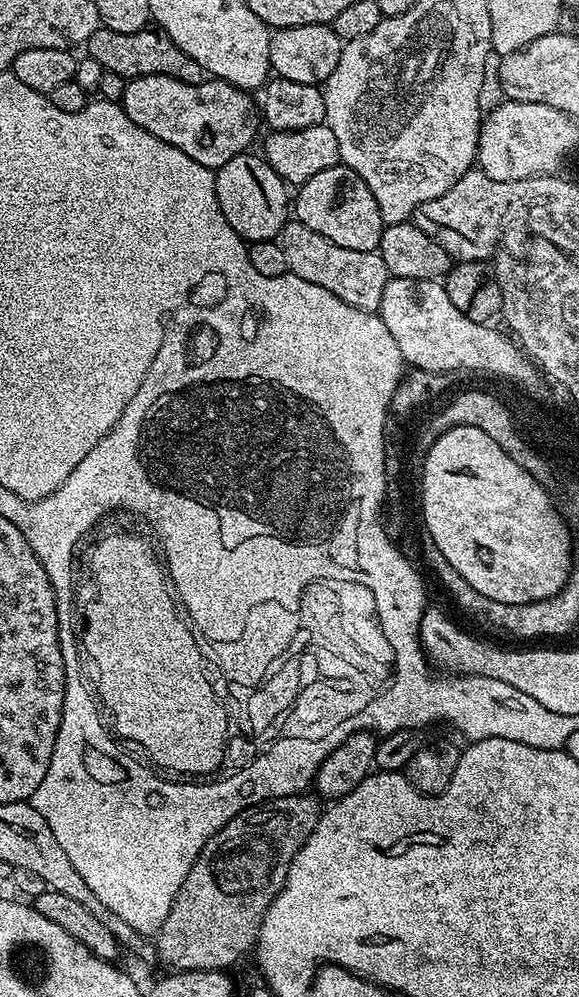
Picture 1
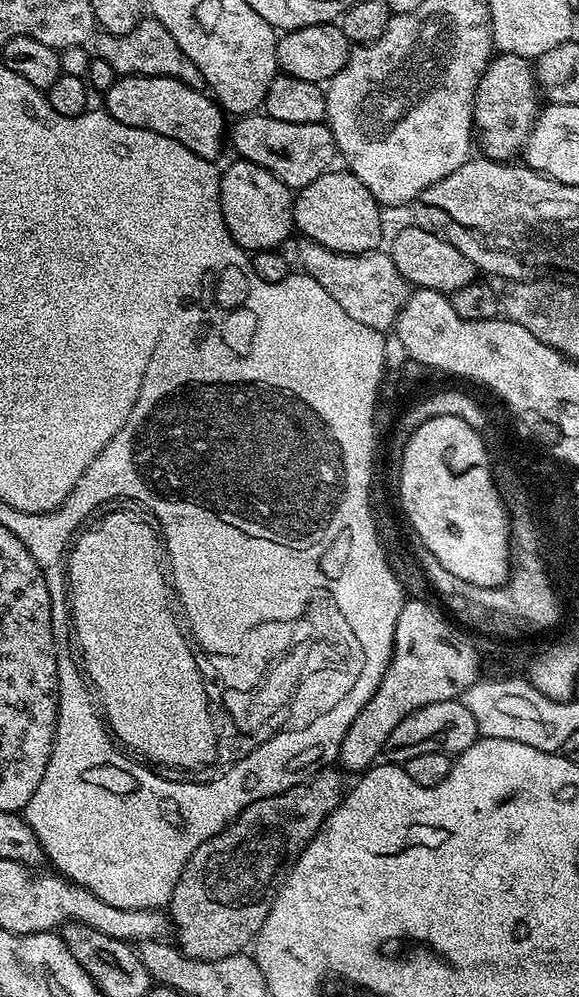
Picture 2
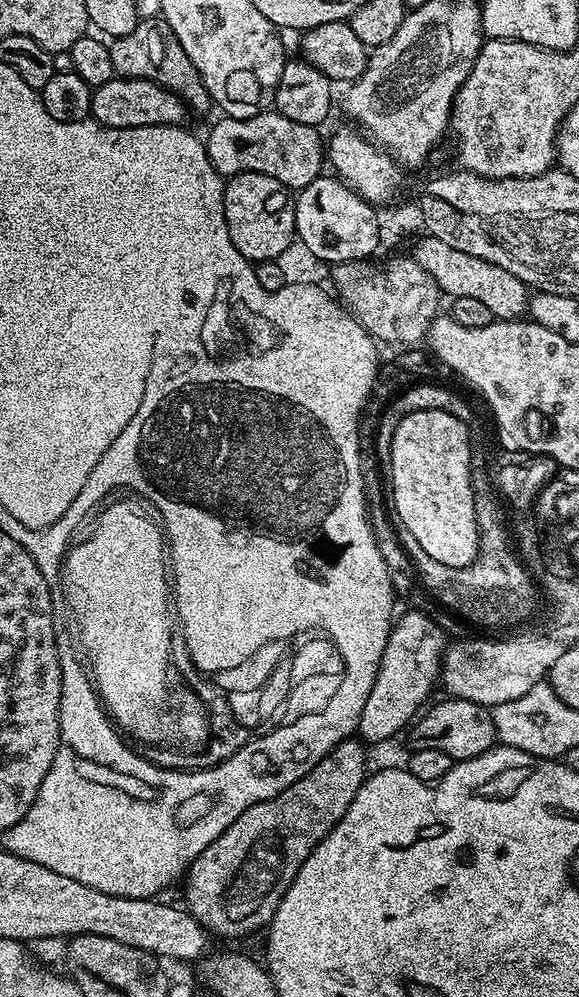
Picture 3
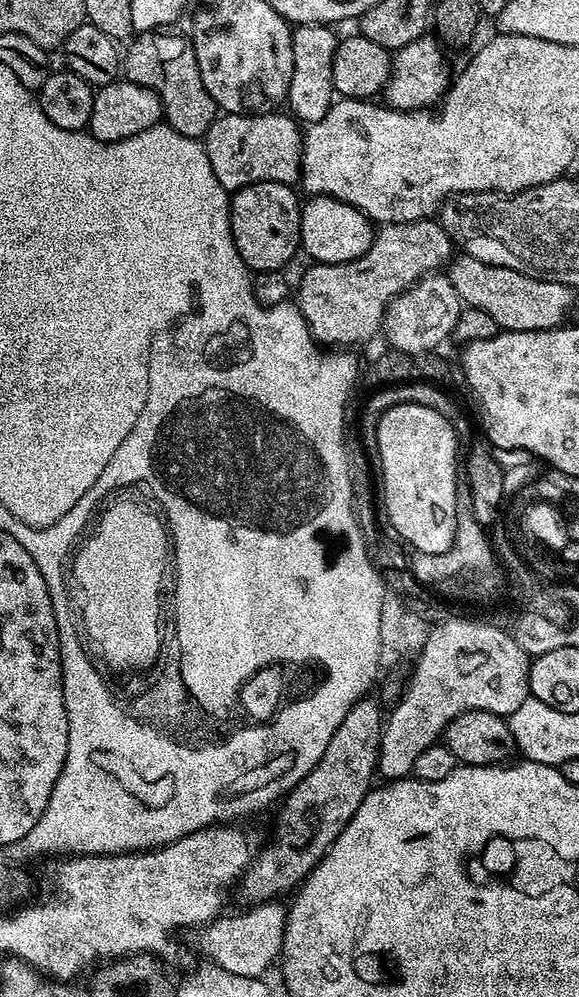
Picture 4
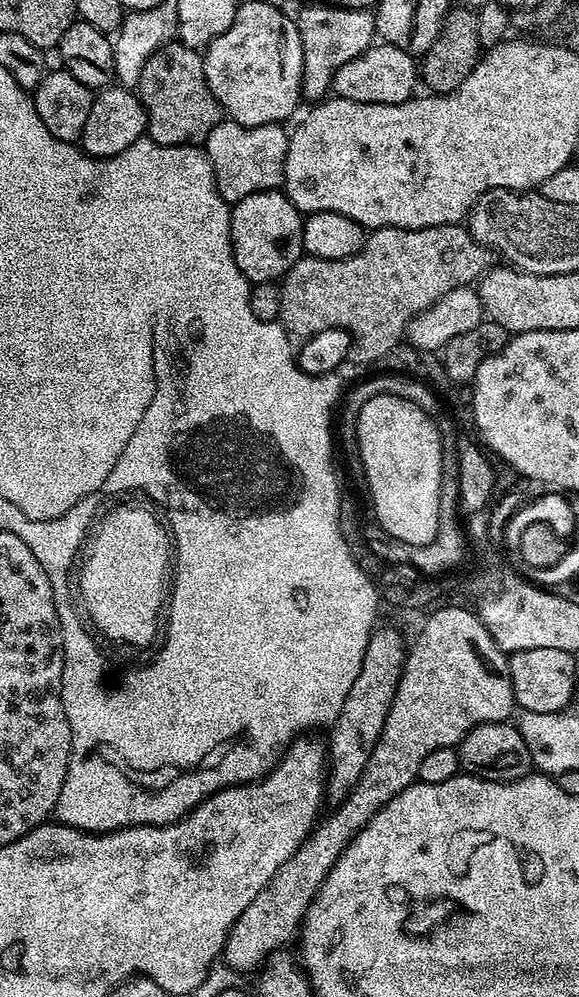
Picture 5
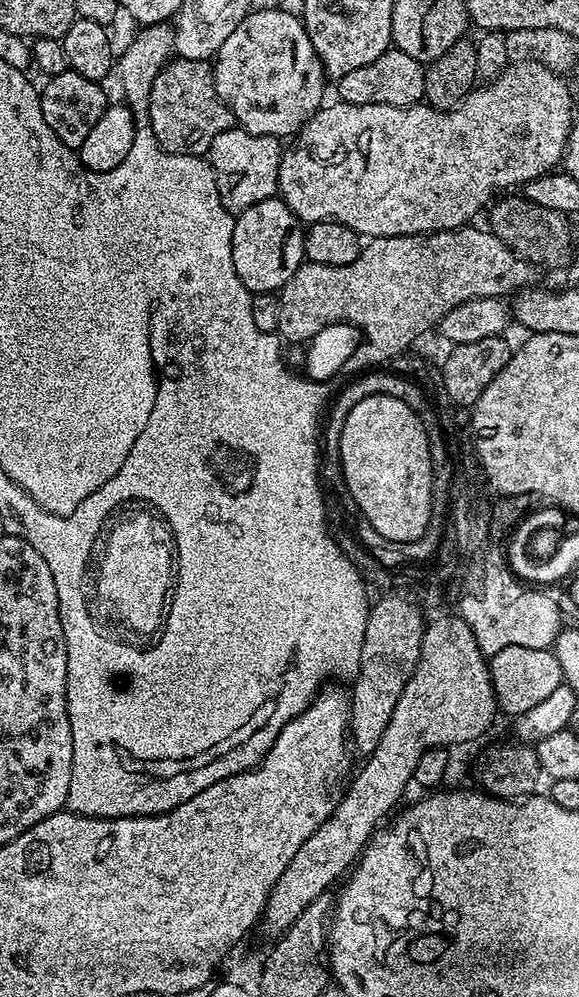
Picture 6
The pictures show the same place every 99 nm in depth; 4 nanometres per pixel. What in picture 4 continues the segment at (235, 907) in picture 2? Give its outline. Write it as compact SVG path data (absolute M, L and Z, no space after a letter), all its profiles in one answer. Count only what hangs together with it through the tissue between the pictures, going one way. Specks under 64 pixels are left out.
M371 698L358 700L354 706L350 706L350 710L346 714L346 718L342 718L342 726L338 726L338 730L334 730L334 738L330 738L330 742L326 746L326 754L322 754L320 761L314 766L314 770L310 770L310 774L306 774L304 780L300 780L295 784L290 791L283 797L282 803L279 805L280 813L276 816L276 841L273 844L268 844L264 849L257 851L252 857L252 863L248 865L248 869L244 871L243 876L238 881L238 889L240 888L240 896L245 900L245 905L263 904L265 902L275 901L280 898L283 892L295 889L310 873L314 870L314 866L328 853L328 848L338 838L338 834L350 822L350 818L354 814L354 810L358 810L358 806L362 806L362 802L366 798L366 794L373 787L374 781L372 776L377 775L376 759L380 753L380 734L382 731L382 712L380 716L380 708Z

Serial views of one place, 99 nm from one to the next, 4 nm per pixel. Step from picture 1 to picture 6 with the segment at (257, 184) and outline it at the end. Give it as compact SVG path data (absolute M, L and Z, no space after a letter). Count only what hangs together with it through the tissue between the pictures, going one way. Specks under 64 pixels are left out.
M279 198L254 202L233 222L233 260L238 278L252 294L279 293L294 278L294 270L305 263L302 221Z

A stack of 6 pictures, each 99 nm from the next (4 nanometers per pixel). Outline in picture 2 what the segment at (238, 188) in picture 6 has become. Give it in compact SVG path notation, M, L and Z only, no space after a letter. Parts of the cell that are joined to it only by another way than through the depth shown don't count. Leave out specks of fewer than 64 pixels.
M244 114L230 128L230 148L241 160L249 160L274 174L293 190L310 186L314 178L326 174L338 160L334 134L327 123L278 122L267 114Z

